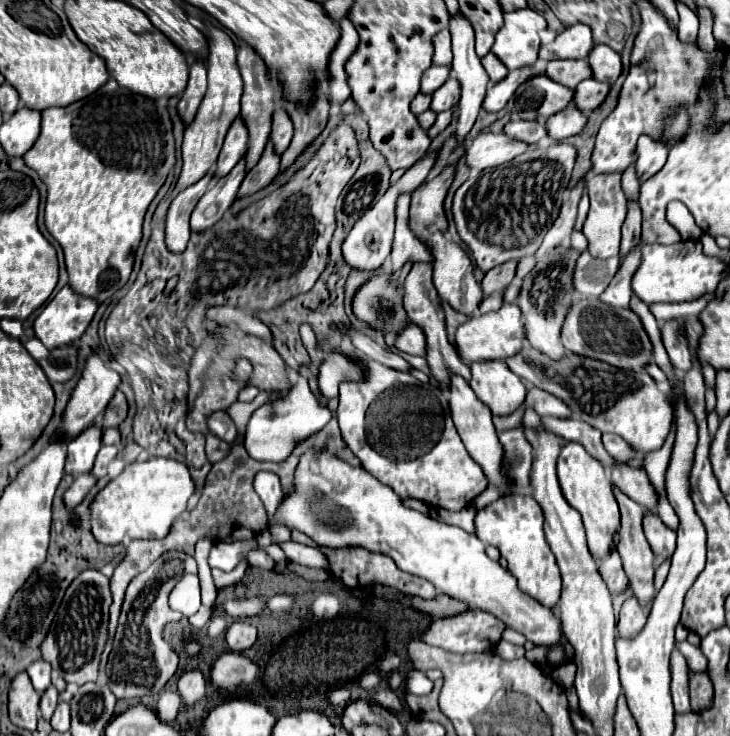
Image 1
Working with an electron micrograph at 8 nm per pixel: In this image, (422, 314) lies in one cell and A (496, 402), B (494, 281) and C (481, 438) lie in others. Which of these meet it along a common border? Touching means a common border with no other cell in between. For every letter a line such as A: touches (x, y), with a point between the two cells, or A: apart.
A: touches (471, 373)
B: apart
C: touches (457, 373)

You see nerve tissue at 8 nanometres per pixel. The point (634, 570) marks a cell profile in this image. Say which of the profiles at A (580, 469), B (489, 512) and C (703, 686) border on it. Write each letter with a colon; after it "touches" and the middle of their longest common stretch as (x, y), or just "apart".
A: touches (618, 506)
B: apart
C: apart

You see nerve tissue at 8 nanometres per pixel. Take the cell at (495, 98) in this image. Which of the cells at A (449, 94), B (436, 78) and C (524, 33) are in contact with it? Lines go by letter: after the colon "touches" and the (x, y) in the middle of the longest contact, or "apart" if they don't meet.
A: apart
B: apart
C: touches (522, 67)

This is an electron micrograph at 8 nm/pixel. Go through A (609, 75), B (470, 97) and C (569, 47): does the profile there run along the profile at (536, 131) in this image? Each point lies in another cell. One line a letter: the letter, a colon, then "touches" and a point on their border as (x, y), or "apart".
A: apart
B: apart
C: apart

